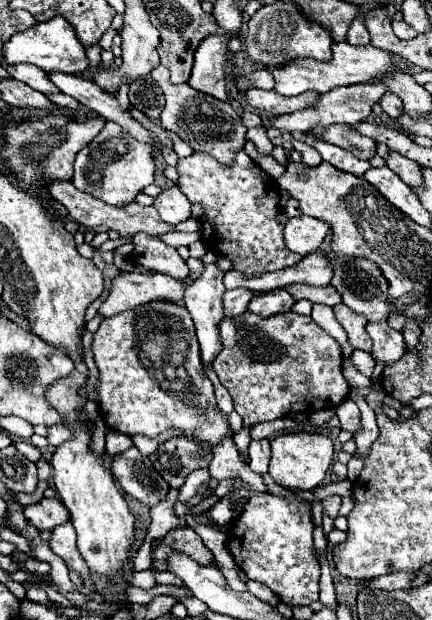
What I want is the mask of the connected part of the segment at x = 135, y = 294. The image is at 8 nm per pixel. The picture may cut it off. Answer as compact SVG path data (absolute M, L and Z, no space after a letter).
M188 258L188 268L190 268L190 274L184 278L184 280L178 280L178 278L172 278L172 276L166 276L166 274L156 274L156 272L146 272L146 274L140 274L140 272L132 272L132 274L122 274L122 276L116 276L112 280L112 288L110 288L110 294L106 298L106 302L100 306L100 314L104 318L108 316L114 316L118 312L124 312L124 310L130 310L130 308L136 308L136 306L142 306L142 304L148 304L148 302L154 302L154 300L162 300L162 302L174 302L174 304L182 304L184 306L184 292L186 288L198 280L198 276L202 276L202 260L196 260L196 258Z

